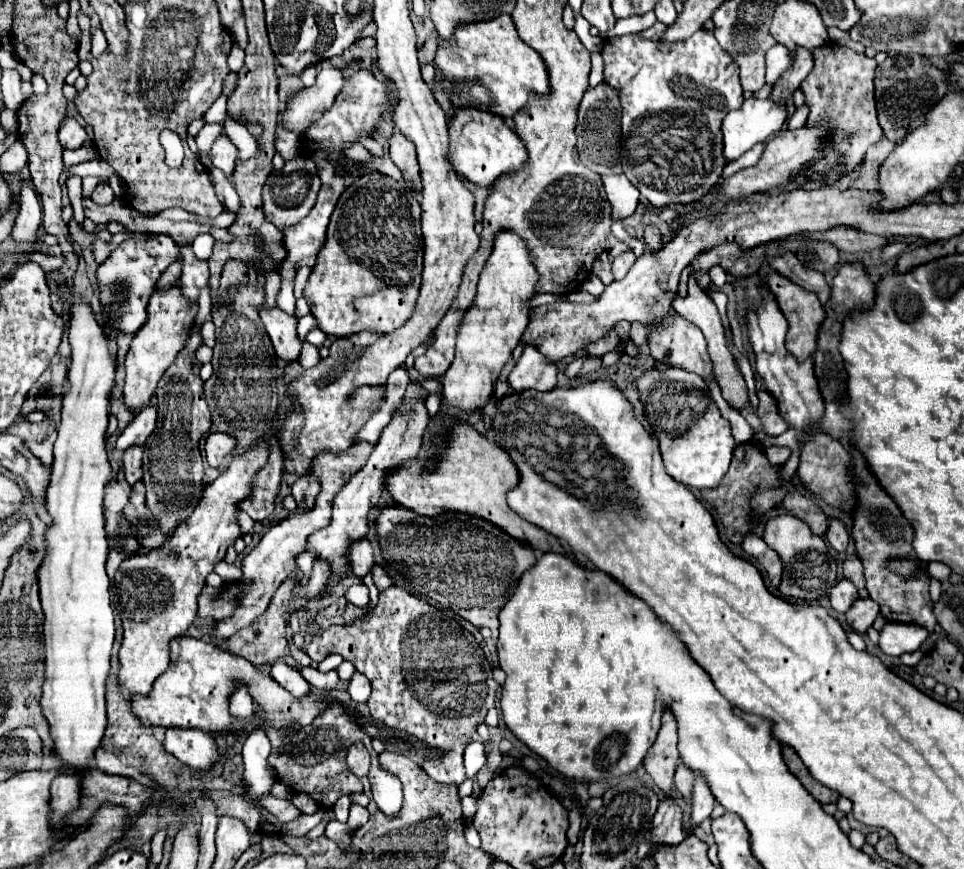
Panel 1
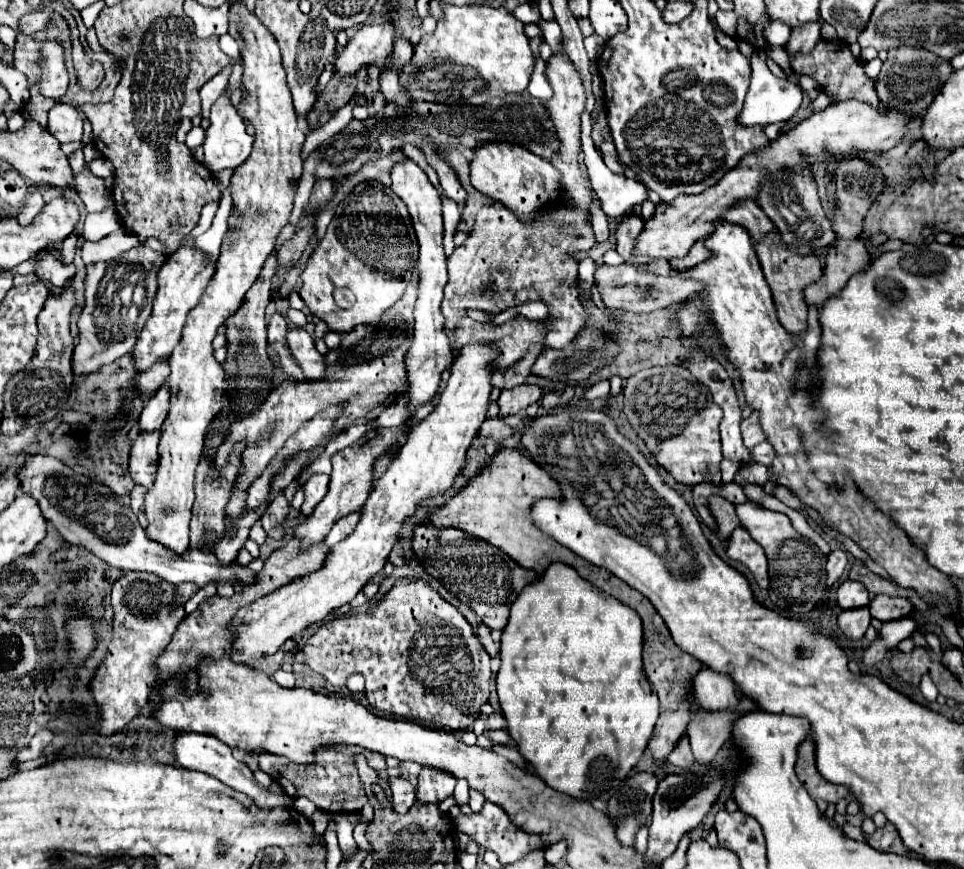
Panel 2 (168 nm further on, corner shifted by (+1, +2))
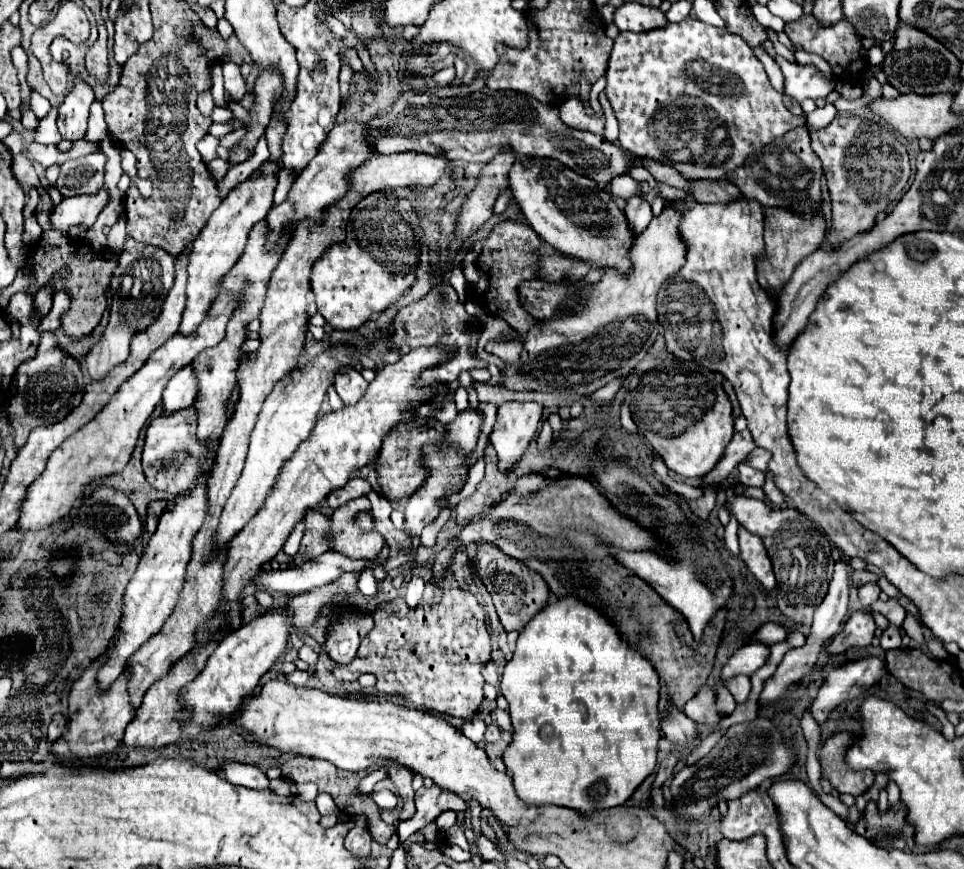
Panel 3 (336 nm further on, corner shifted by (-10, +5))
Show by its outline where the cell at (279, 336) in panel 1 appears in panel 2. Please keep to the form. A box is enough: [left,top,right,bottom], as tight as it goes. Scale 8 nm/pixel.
[287,328,325,378]

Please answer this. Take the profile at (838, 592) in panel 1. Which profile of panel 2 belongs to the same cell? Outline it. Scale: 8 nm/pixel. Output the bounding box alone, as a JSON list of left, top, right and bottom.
[837,580,869,610]

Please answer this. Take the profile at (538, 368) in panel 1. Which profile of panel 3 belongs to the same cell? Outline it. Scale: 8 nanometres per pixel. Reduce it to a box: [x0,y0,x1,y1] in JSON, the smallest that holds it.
[490,403,542,471]

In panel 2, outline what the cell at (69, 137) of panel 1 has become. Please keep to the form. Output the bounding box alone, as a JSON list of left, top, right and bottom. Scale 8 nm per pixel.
[47,104,83,142]

